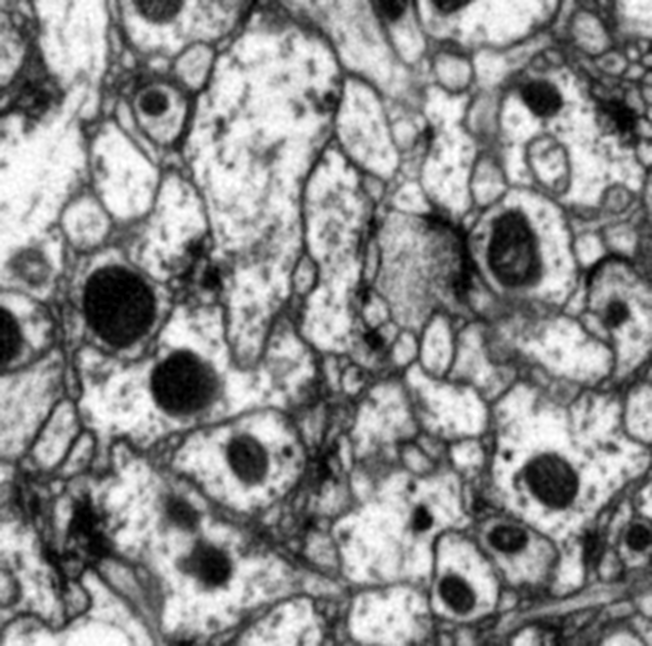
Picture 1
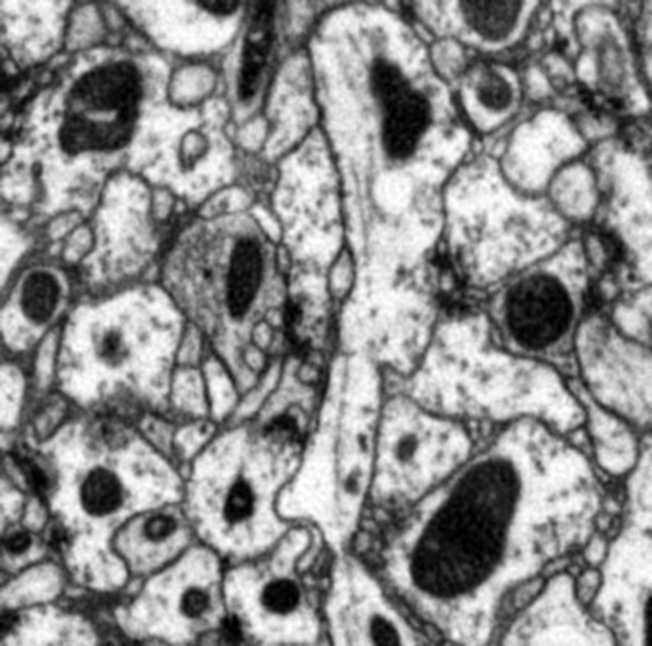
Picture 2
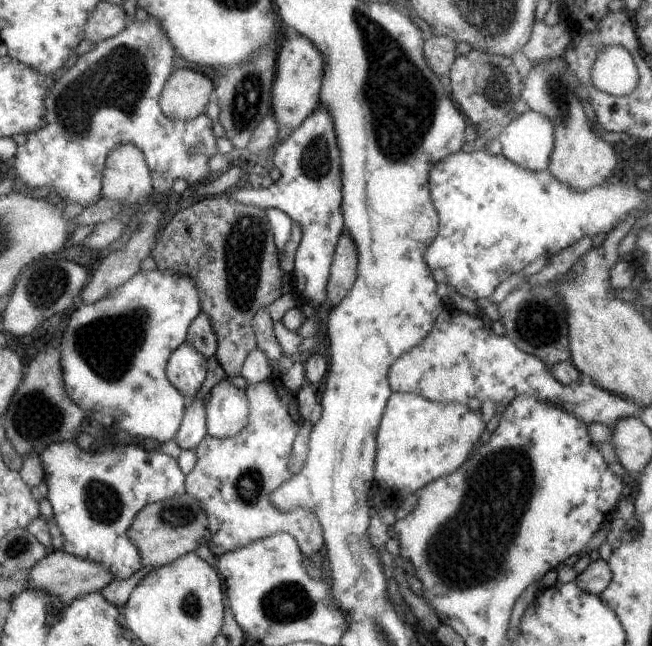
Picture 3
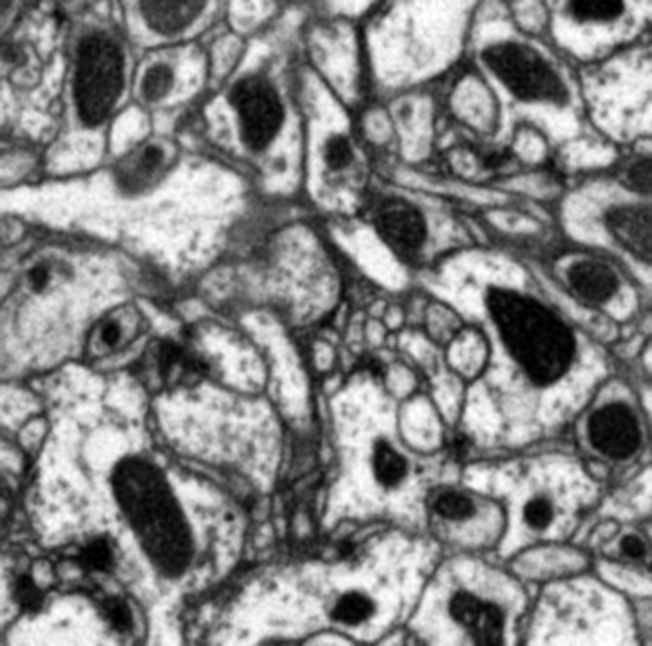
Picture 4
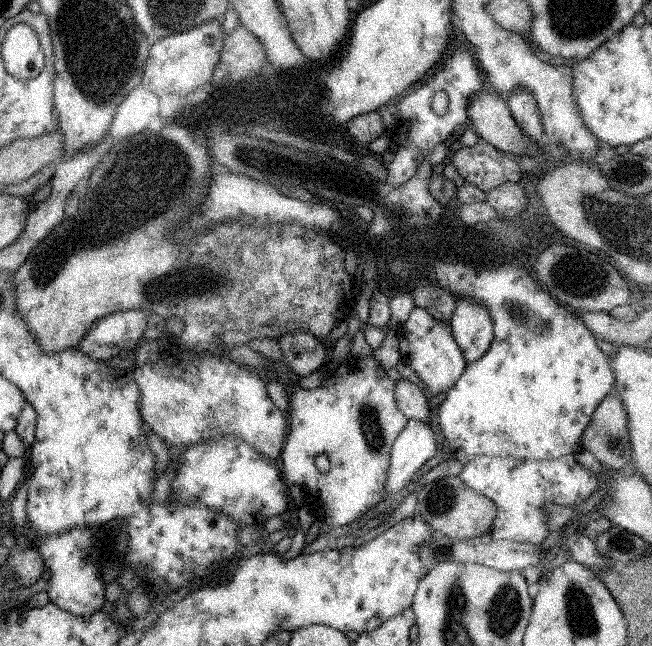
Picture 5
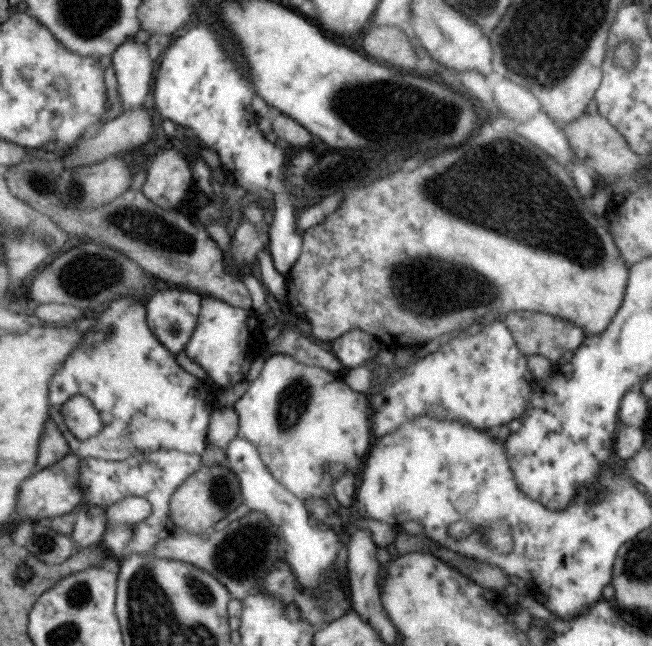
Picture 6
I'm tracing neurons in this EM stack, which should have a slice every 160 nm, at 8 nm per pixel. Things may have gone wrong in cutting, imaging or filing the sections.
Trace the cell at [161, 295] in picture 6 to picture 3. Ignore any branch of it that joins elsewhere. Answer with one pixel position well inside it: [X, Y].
[187, 368]

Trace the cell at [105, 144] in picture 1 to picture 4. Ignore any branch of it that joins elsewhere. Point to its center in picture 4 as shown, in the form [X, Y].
[130, 128]

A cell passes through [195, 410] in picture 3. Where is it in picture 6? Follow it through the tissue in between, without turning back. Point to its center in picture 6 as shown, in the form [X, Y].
[226, 339]

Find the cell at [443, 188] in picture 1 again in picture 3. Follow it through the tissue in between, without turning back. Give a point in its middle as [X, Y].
[111, 98]

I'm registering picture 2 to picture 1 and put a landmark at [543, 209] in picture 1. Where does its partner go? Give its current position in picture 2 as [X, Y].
[108, 209]

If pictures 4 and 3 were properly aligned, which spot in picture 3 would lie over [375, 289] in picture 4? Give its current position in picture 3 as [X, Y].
[276, 289]

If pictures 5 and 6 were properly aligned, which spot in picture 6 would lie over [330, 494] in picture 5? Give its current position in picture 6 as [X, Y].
[321, 494]

